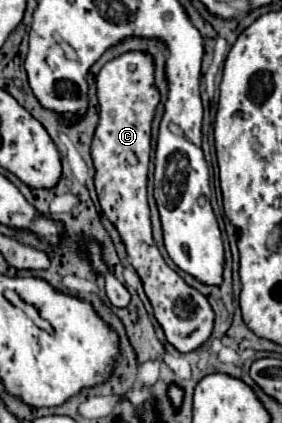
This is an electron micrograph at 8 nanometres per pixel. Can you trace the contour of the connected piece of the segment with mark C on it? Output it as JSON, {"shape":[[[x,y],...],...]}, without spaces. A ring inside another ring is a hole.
{"shape":[[[127,52],[107,62],[97,74],[97,98],[99,122],[91,144],[91,158],[101,210],[117,228],[127,250],[127,262],[137,270],[143,290],[153,306],[153,314],[169,344],[173,344],[179,352],[191,352],[211,336],[213,308],[199,290],[191,288],[175,270],[167,266],[153,240],[147,181],[151,120],[159,104],[159,92],[153,86],[151,56],[143,52]]]}

